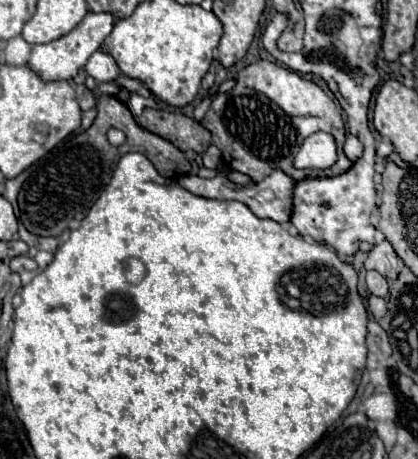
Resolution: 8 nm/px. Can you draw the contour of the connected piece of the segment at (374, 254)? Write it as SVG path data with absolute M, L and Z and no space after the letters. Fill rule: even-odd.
M382 241L380 245L374 245L374 248L368 257L366 257L366 269L378 269L378 271L388 271L388 273L382 273L386 275L386 279L390 279L392 275L398 275L400 273L400 259L396 257L394 248L388 241ZM390 267L392 267L392 273L390 273Z

